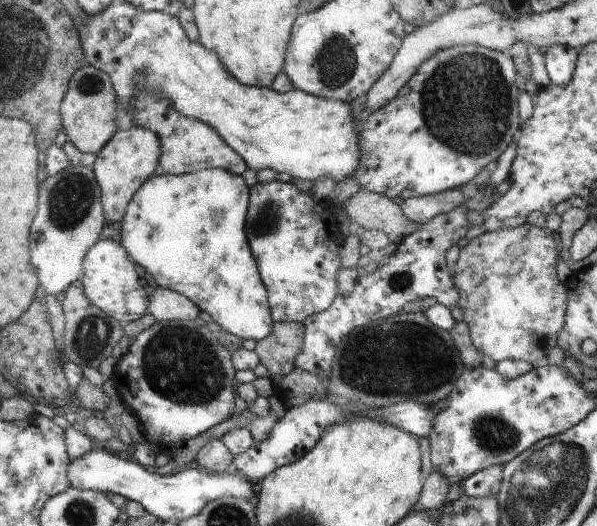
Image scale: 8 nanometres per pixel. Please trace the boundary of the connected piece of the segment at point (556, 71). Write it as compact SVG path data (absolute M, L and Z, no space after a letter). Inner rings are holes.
M555 45L547 49L545 53L545 67L549 74L551 84L565 86L572 79L576 69L579 50Z

